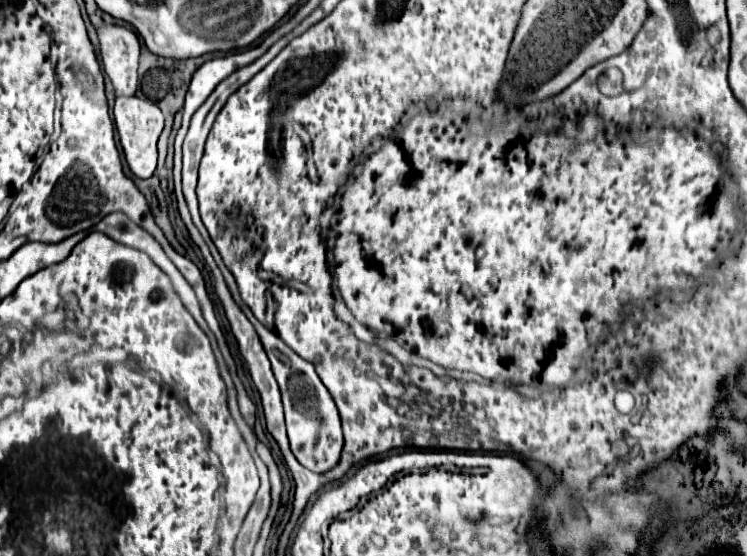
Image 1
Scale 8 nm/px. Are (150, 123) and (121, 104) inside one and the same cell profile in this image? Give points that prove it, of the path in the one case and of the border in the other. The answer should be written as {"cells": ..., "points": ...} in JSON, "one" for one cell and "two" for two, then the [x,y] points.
{"cells":"one","points":[[151,124],[148,128]]}

